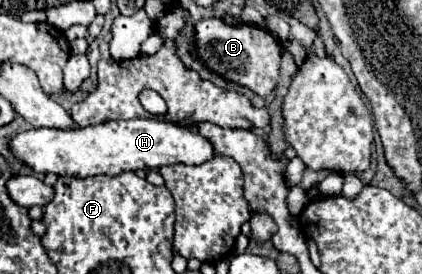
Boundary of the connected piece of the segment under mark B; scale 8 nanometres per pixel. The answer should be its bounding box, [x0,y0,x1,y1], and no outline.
[193,19,281,97]

